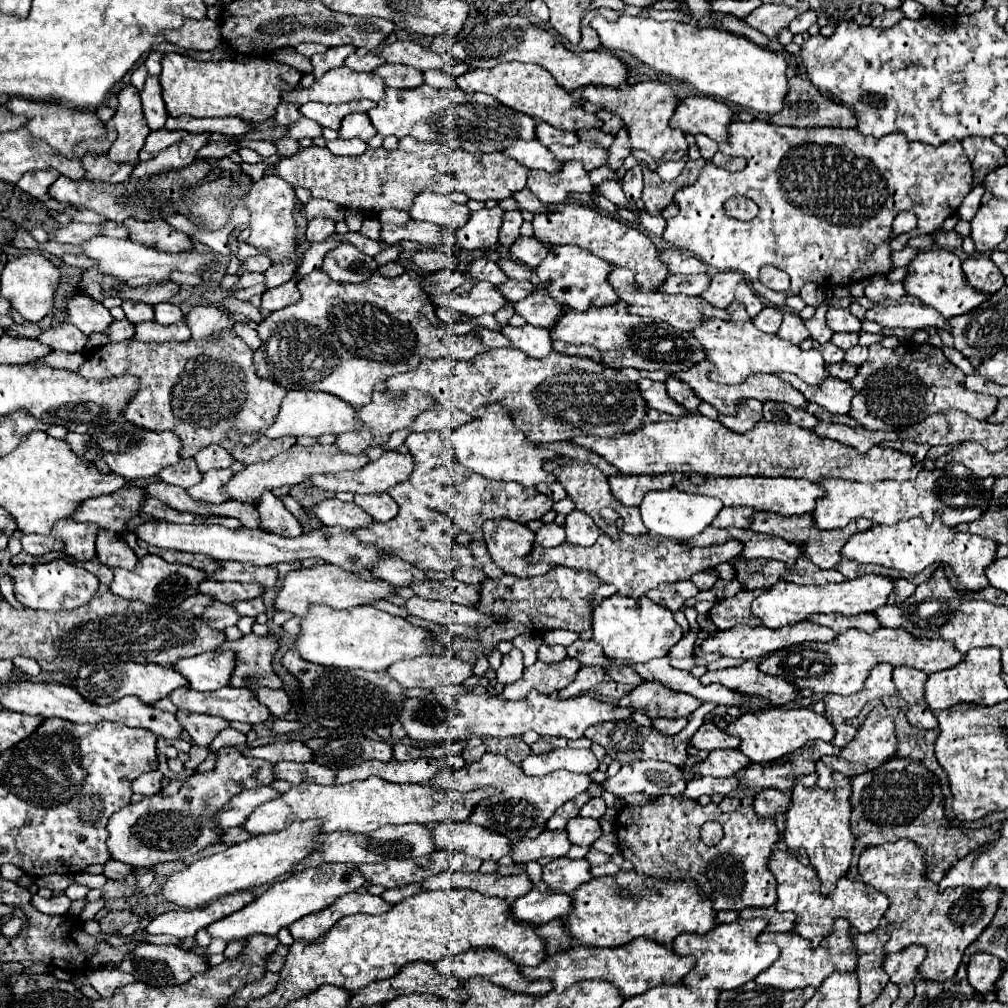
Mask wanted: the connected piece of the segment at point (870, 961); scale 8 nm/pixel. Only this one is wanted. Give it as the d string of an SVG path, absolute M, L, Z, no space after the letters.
M877 928L869 932L873 936L865 936L861 932L853 932L855 948L859 950L859 962L857 962L857 976L861 982L861 1002L863 1006L873 1002L889 982L887 972L883 970L885 960L885 942L889 940L891 928Z

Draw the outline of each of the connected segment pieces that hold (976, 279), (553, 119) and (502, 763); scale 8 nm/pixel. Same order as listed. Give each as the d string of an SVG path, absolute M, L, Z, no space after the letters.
M987 256L963 260L963 272L965 272L969 284L975 286L977 290L983 290L985 294L995 294L1005 284L1003 274Z
M499 64L495 68L483 70L469 70L467 74L457 78L457 84L463 92L485 92L503 102L505 106L511 106L513 110L519 110L523 114L531 114L535 120L549 122L551 126L559 130L581 130L581 128L601 128L603 120L597 118L593 112L587 112L583 108L583 102L573 98L569 92L565 92L561 86L557 86L555 78L537 64Z
M485 753L477 762L479 762L479 768L485 770L489 776L497 776L497 780L493 780L493 782L497 782L497 786L489 787L502 789L502 791L499 792L499 794L493 794L491 798L487 798L487 802L481 802L481 804L475 808L475 812L471 814L471 822L477 822L477 824L481 824L481 826L487 826L489 830L495 830L497 834L507 834L509 838L515 838L515 840L537 838L537 836L545 830L547 820L551 818L551 814L553 814L559 806L563 806L565 802L573 800L577 794L585 792L585 790L591 786L591 778L589 778L589 774L551 772L551 774L541 776L541 778L537 778L537 776L527 776L527 774L521 770L519 764L517 764L517 768L515 768L511 760L507 760L507 758L499 756L499 754L495 756L493 753Z

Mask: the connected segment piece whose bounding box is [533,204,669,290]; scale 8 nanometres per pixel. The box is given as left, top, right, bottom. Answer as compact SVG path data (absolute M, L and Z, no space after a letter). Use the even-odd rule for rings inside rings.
M561 204L561 208L555 208L549 214L539 214L539 216L535 214L533 226L535 226L535 238L539 238L541 242L551 242L551 246L577 244L599 258L607 258L607 262L613 262L615 266L625 266L633 270L639 290L659 290L659 286L669 276L669 270L661 262L657 248L645 234L593 208ZM569 210L579 210L579 212L569 214Z

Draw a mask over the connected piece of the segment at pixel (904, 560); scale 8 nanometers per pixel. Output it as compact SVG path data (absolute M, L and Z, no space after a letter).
M911 518L905 522L897 522L893 526L873 526L863 534L855 534L845 546L843 556L861 564L879 564L887 568L897 568L907 574L917 574L931 564L951 566L959 584L963 584L971 592L979 592L989 586L985 568L995 562L997 542L991 538L981 538L977 534L957 532L955 528L945 526L939 518L935 524L925 524L923 518Z

